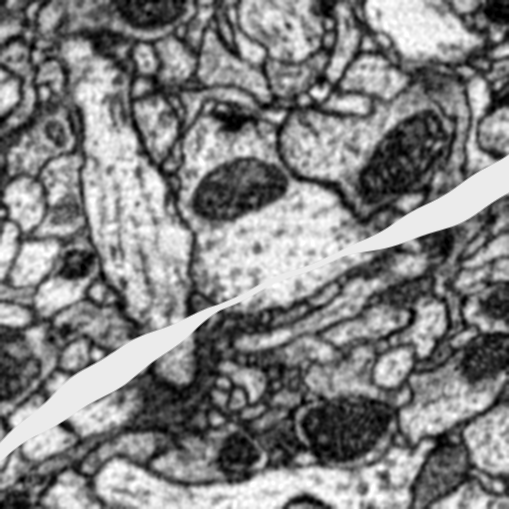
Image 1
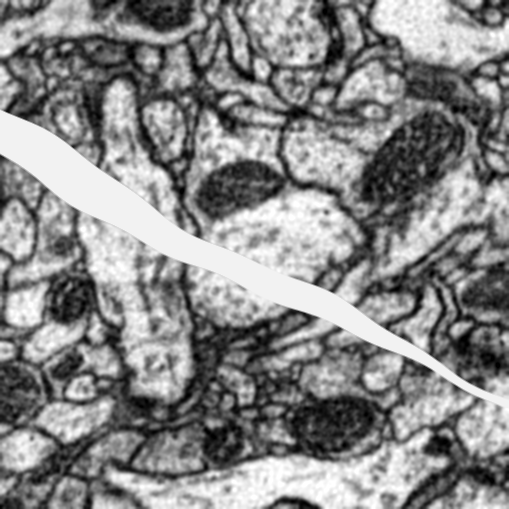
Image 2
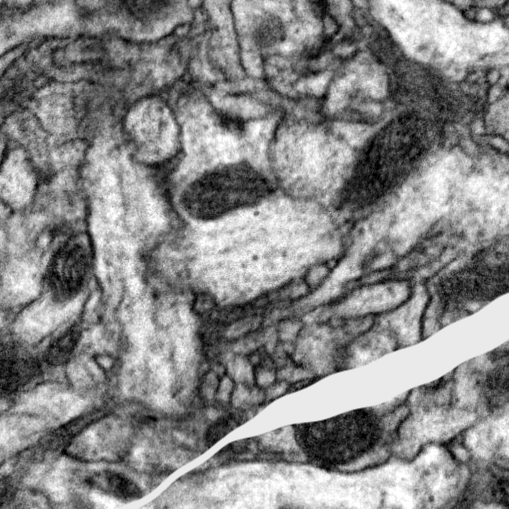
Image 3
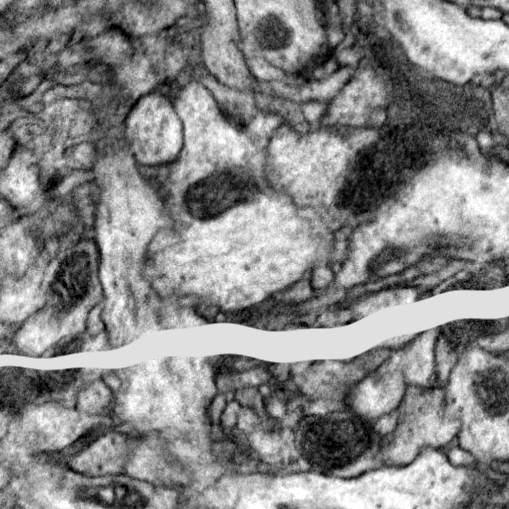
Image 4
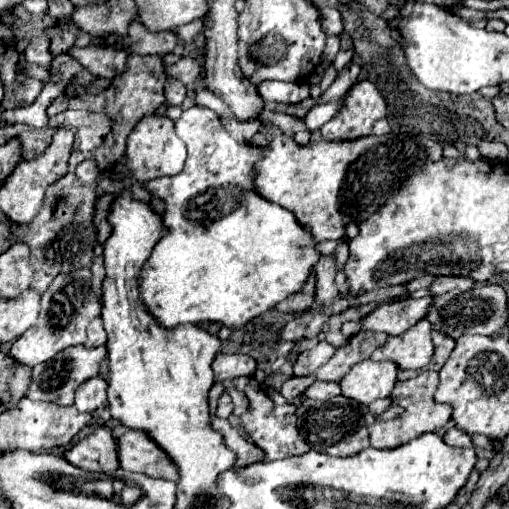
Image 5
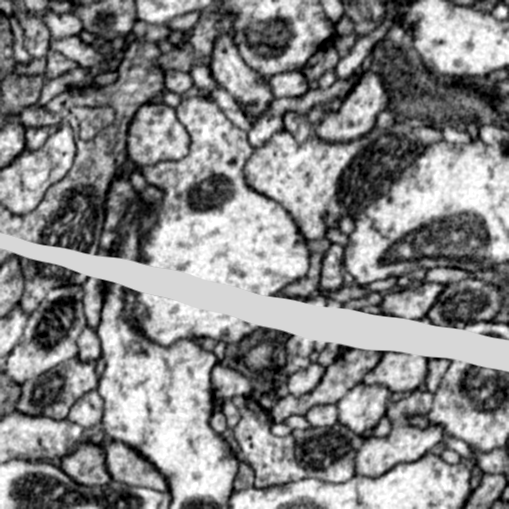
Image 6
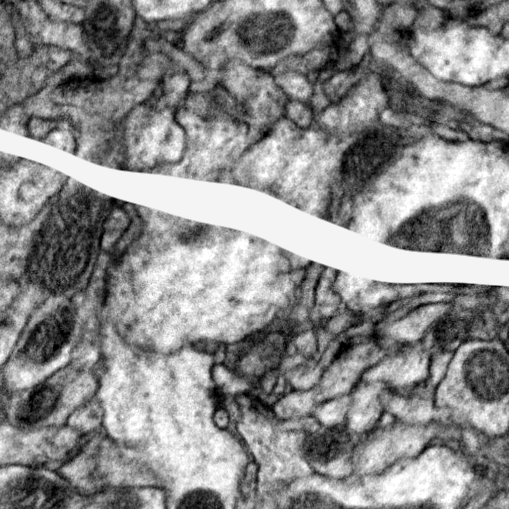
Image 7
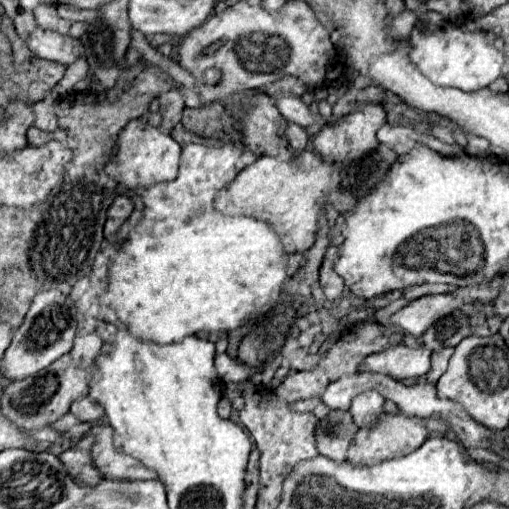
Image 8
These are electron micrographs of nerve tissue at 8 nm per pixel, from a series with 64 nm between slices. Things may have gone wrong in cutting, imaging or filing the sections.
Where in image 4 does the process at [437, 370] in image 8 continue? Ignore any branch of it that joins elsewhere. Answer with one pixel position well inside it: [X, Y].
[447, 357]

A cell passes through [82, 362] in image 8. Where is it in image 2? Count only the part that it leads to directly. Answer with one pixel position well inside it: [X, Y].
[99, 332]

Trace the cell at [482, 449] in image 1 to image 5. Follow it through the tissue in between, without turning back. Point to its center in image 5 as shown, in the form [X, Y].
[488, 394]

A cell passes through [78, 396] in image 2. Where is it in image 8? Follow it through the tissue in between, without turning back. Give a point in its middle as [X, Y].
[86, 411]

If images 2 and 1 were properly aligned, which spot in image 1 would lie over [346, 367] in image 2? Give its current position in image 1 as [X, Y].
[353, 363]

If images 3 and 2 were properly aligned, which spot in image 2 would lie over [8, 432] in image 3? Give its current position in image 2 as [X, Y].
[11, 454]

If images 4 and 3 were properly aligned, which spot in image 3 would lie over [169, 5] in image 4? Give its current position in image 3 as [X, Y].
[167, 14]

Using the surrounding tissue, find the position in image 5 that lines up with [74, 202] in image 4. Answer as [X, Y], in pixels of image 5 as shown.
[78, 221]

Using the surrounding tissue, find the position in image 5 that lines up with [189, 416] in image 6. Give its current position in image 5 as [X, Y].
[193, 404]

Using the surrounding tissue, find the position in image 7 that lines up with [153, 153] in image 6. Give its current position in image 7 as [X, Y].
[151, 154]

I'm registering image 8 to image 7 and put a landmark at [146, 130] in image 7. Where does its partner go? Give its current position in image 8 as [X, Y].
[143, 145]

